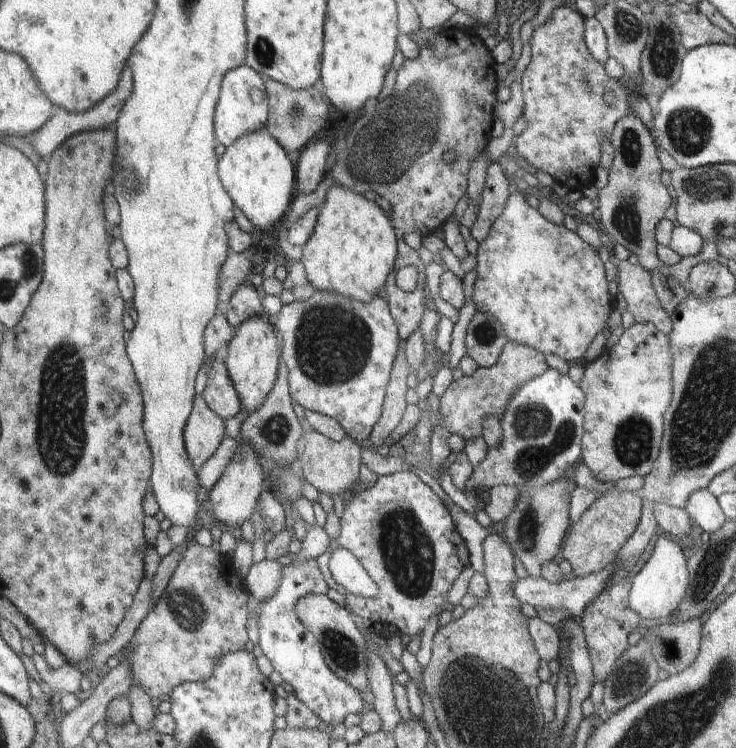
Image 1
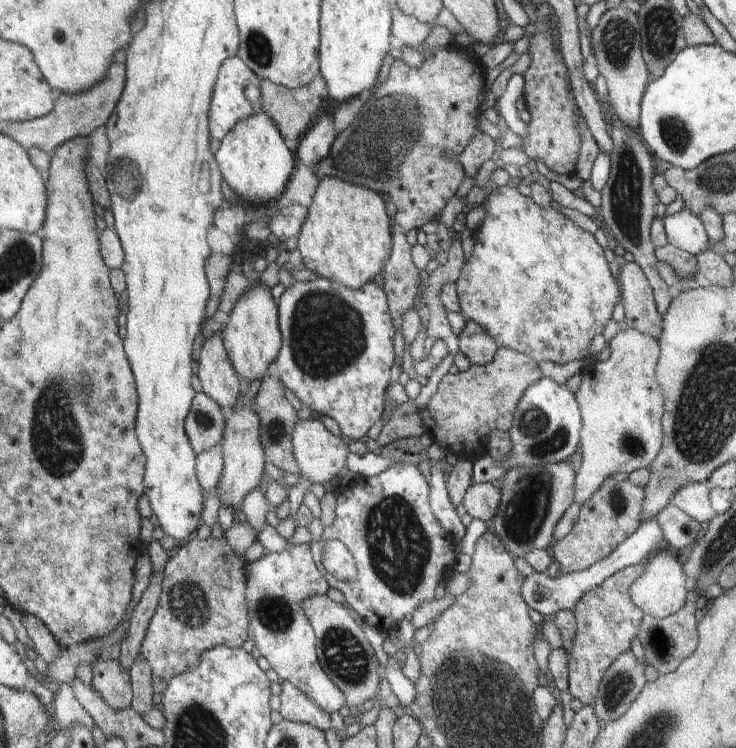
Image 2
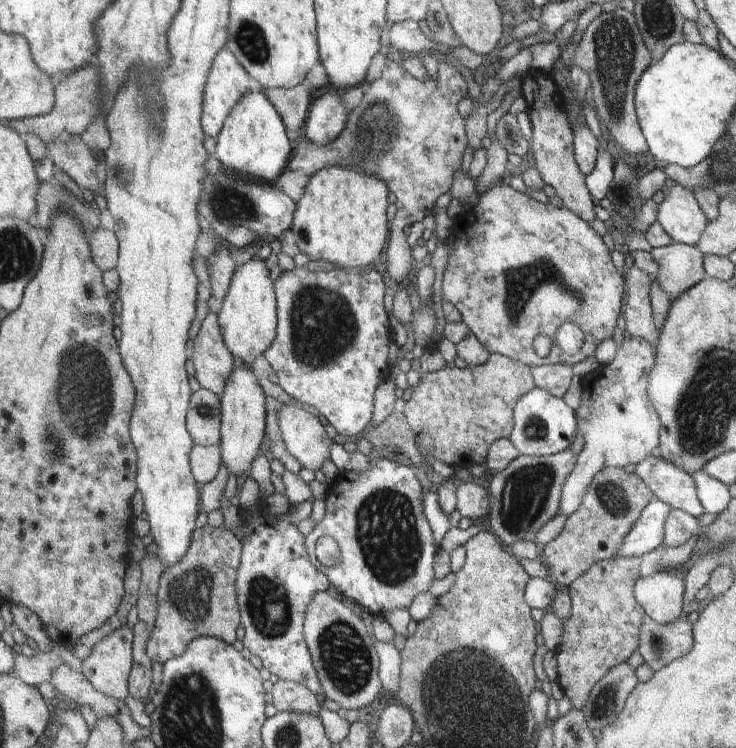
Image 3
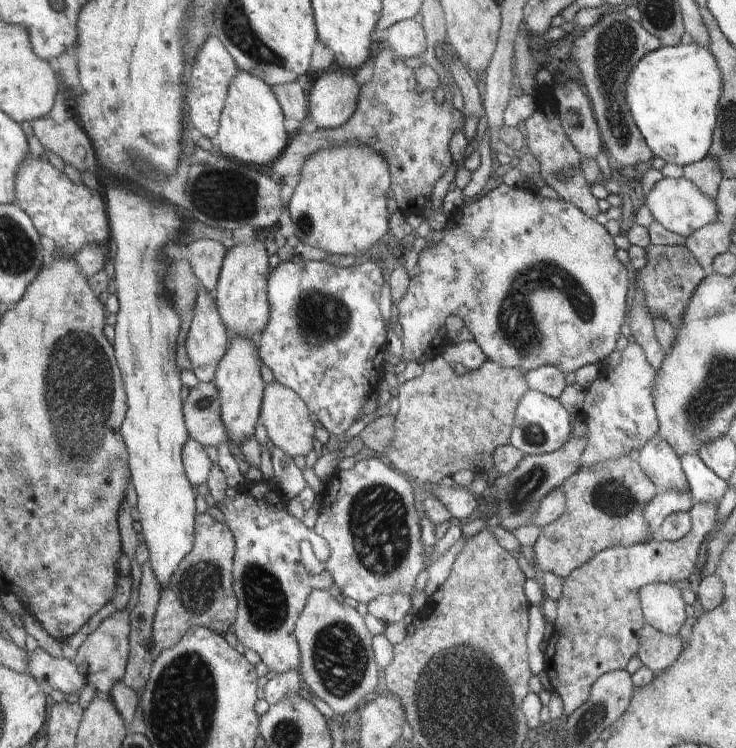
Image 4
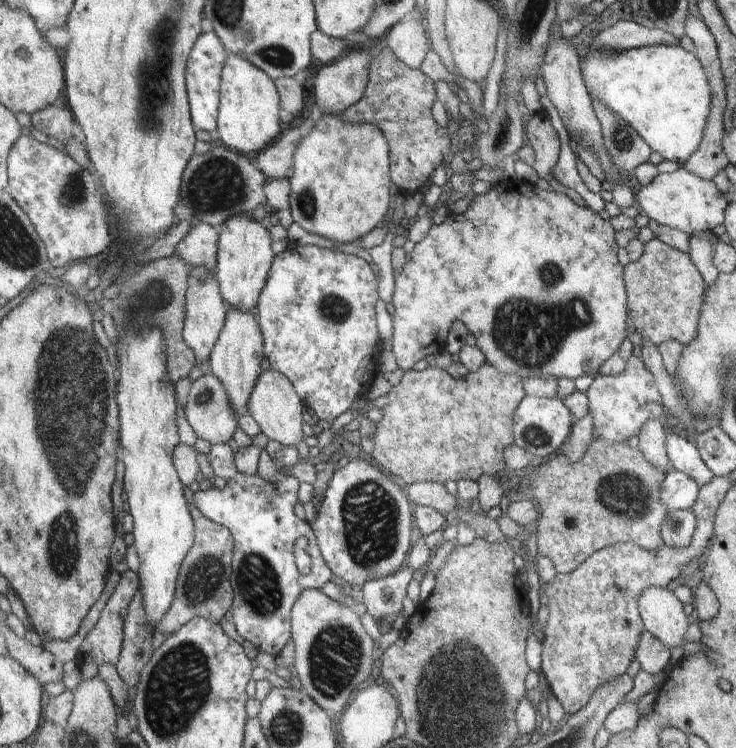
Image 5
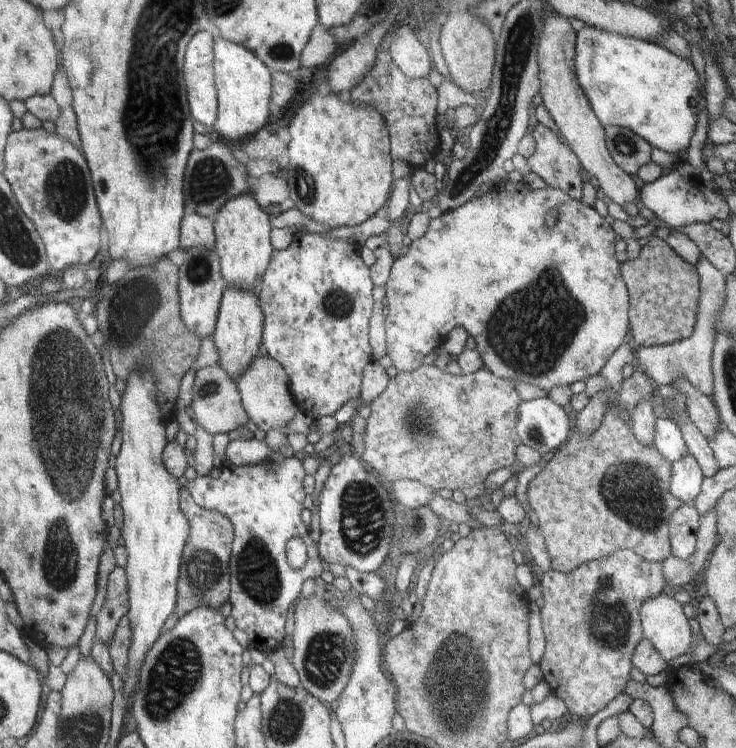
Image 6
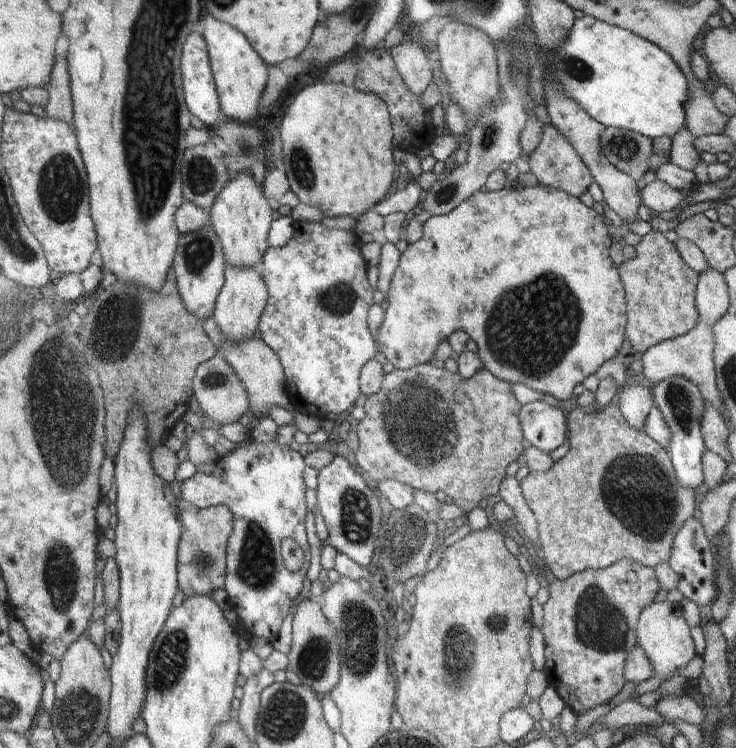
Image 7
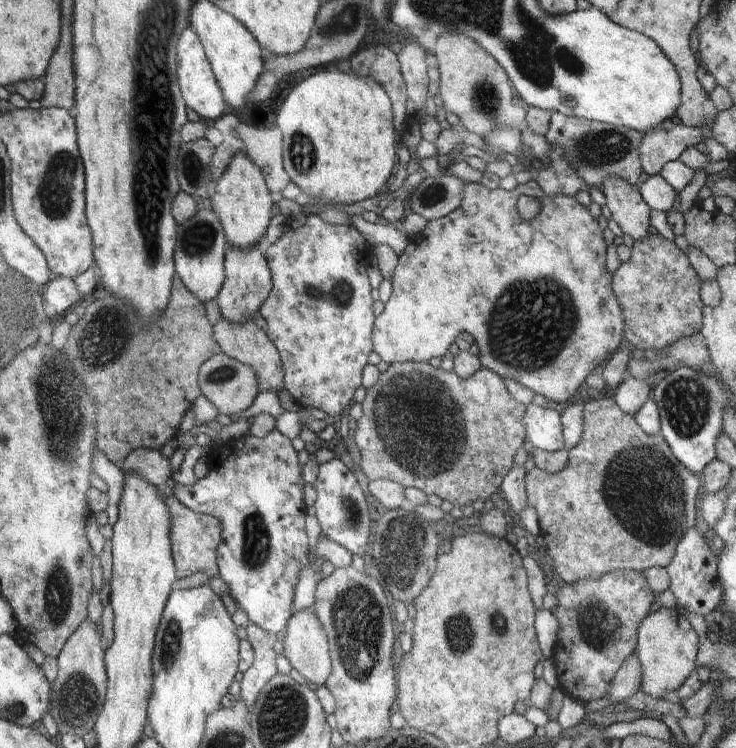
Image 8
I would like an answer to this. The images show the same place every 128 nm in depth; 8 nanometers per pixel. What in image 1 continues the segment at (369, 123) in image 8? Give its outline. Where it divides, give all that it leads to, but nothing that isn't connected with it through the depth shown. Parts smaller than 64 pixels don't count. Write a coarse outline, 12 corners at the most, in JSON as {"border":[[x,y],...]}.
{"border":[[334,184],[300,263],[370,304],[398,256],[389,215]]}

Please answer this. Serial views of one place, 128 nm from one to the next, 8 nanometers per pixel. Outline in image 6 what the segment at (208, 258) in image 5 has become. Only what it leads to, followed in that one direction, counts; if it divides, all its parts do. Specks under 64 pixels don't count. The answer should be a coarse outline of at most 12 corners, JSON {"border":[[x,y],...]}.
{"border":[[208,217],[181,220],[179,247],[210,249],[215,230]]}

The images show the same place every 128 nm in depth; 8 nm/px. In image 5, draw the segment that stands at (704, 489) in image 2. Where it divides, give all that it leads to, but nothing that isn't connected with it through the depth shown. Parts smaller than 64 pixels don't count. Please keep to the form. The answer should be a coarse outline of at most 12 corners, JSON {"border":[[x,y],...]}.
{"border":[[644,422],[637,448],[652,466],[673,469],[666,456],[666,426]]}

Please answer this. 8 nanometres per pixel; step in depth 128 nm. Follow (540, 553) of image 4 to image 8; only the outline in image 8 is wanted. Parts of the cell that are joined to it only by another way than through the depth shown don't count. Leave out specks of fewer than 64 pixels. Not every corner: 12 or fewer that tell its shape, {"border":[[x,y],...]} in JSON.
{"border":[[611,393],[526,474],[561,583],[666,569],[696,474]]}

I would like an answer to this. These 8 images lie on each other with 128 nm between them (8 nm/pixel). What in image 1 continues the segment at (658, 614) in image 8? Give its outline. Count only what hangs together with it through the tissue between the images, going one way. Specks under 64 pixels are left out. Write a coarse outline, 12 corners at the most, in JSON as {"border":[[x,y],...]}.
{"border":[[660,534],[631,579],[642,619],[674,614],[690,576],[683,544]]}

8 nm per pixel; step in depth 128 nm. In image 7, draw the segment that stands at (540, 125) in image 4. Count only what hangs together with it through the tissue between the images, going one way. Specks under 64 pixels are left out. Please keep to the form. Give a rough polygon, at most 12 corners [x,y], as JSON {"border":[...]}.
{"border":[[546,124],[528,164],[540,185],[579,198],[593,183],[563,135]]}

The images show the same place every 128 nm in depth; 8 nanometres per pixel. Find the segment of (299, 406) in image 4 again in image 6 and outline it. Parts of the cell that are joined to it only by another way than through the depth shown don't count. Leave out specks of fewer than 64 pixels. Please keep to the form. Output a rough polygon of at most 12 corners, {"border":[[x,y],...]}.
{"border":[[256,358],[235,384],[259,433],[299,410],[284,368]]}

